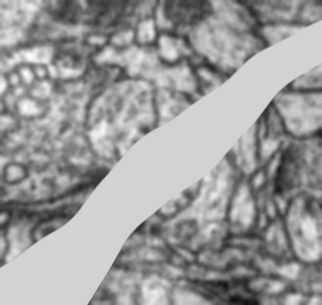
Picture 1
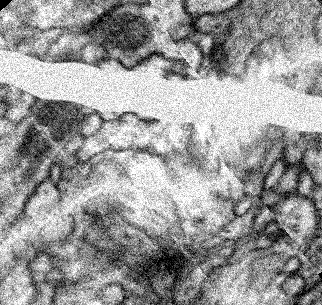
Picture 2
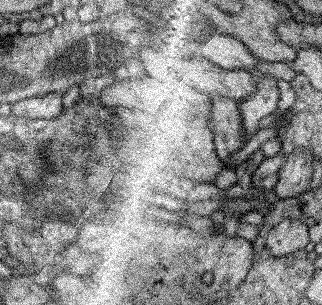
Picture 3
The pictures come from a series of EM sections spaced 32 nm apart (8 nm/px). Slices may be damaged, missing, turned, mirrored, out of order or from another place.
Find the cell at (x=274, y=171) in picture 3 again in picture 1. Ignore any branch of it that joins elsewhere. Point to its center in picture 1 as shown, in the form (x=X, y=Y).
(x=276, y=240)

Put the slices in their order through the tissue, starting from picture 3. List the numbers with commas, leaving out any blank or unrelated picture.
3, 2, 1

